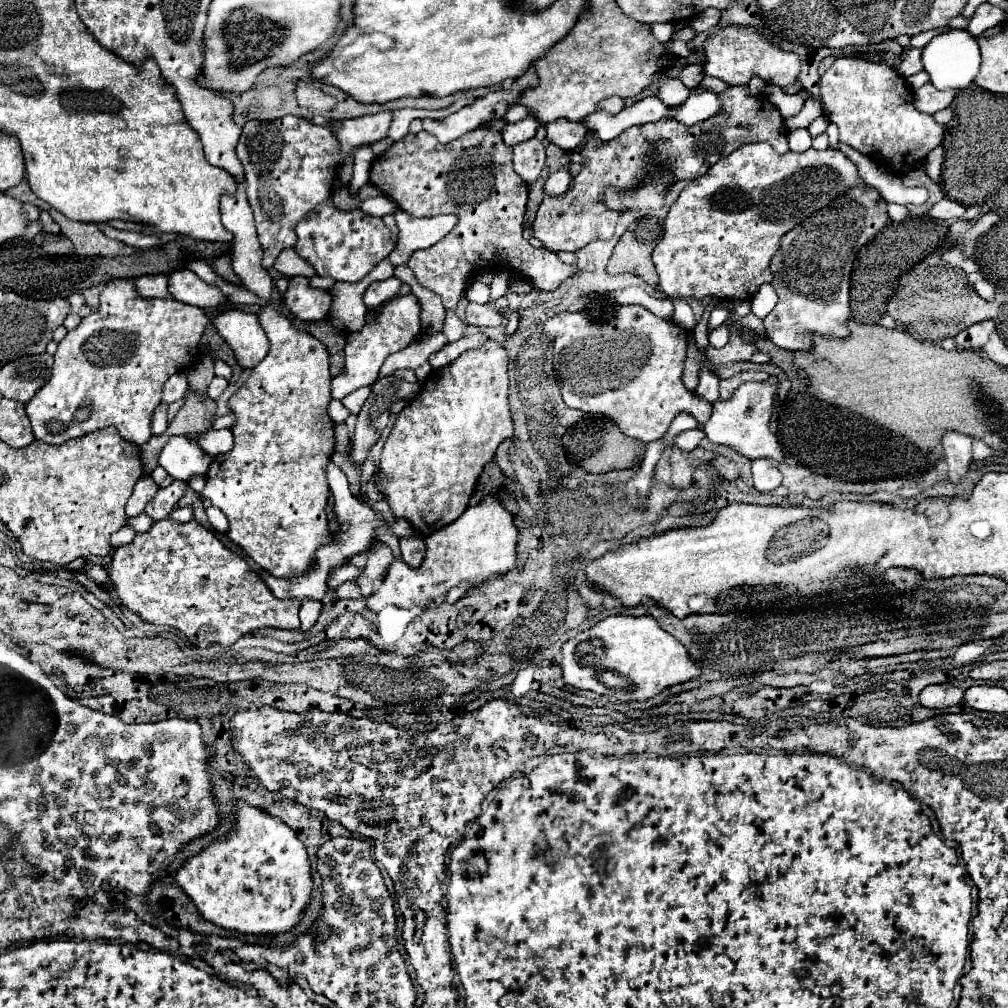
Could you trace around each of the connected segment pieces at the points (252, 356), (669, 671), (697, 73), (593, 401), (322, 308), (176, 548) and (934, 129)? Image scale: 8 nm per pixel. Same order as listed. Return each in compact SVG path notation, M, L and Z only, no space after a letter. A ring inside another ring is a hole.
M227 310L211 320L223 338L233 338L233 352L243 366L257 366L269 352L269 342L255 314Z
M609 616L597 622L591 630L579 632L563 644L563 678L567 684L591 690L595 694L609 694L621 702L645 702L669 686L683 684L701 676L701 668L689 658L685 646L665 632L651 616ZM605 672L617 672L619 680L603 680Z
M693 64L693 66L685 66L685 68L683 68L679 80L681 80L689 90L693 90L693 88L697 88L697 86L701 84L703 76L705 76L705 74L703 74L703 68L697 66L697 64Z
M607 300L599 302L605 310L601 316L583 312L563 312L544 322L543 334L553 342L553 369L563 394L563 400L569 408L583 410L588 415L603 416L617 424L617 428L643 444L659 440L667 430L673 418L681 412L691 414L699 424L705 424L711 418L711 402L695 396L683 384L683 364L687 356L687 332L671 320L651 314L643 306L613 306Z
M291 278L285 302L291 312L305 322L321 322L329 316L332 295L328 290L309 288L307 278Z
M163 518L151 524L143 534L137 534L129 544L123 544L111 554L109 580L115 586L115 592L123 606L139 614L143 622L149 624L167 624L183 632L191 644L207 648L213 644L231 646L241 636L253 634L259 628L285 628L299 630L299 602L297 600L279 600L265 586L261 578L247 566L245 558L221 544L221 540L197 520L185 524Z
M845 56L821 76L821 102L829 122L837 124L839 140L865 156L881 160L897 176L921 166L927 154L941 144L945 128L931 114L915 110L913 92L903 76L885 62Z

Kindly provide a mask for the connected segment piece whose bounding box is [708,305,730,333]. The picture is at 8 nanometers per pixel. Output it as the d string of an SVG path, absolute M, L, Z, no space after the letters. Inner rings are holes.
M717 305L710 314L708 332L724 323L730 317L730 312L721 305Z

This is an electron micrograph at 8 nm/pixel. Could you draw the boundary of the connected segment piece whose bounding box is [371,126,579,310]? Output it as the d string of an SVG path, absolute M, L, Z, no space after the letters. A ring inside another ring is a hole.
M479 126L473 132L449 144L441 144L433 134L425 130L419 134L407 134L391 148L387 148L379 158L375 158L371 166L371 182L377 188L381 188L385 196L395 200L395 204L411 216L421 218L421 216L437 216L437 214L455 214L459 218L457 226L443 240L439 240L435 246L427 250L415 252L409 260L409 268L415 272L419 284L439 294L443 306L449 310L457 308L457 302L461 300L461 296L465 296L467 284L475 276L475 272L487 268L493 272L497 272L499 268L507 268L511 274L527 278L539 290L557 290L565 280L579 274L579 268L563 264L557 258L557 254L545 248L533 248L523 238L523 216L525 216L529 188L527 182L523 182L513 170L513 148L505 146L501 132L491 132Z

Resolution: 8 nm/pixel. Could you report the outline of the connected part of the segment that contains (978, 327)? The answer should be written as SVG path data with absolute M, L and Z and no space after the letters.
M985 320L981 324L973 324L973 326L965 328L965 330L961 330L955 336L957 350L979 350L979 348L983 348L985 342L991 336L991 330L995 330L993 320Z

